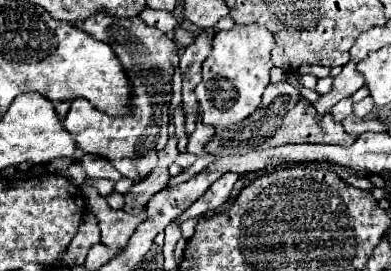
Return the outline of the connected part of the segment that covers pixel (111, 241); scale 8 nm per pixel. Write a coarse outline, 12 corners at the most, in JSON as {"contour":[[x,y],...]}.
{"contour":[[95,187],[83,189],[87,209],[99,219],[101,243],[119,249],[145,219],[113,211]]}

